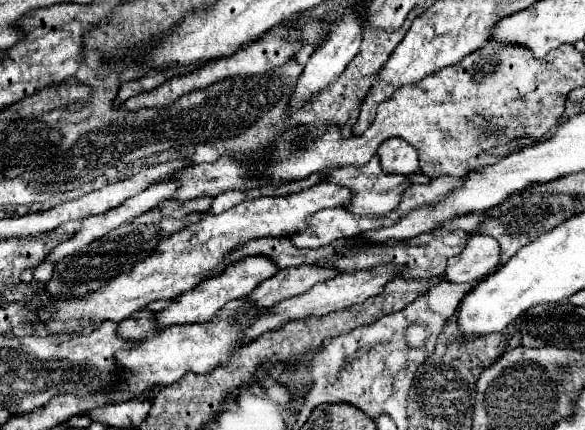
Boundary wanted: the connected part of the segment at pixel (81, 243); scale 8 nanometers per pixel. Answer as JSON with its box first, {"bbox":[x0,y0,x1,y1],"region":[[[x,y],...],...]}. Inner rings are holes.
{"bbox":[45,181,179,263],"region":[[[159,181],[157,185],[151,185],[149,189],[139,193],[137,197],[131,197],[129,201],[123,201],[119,207],[113,207],[113,209],[101,213],[101,215],[83,219],[81,229],[73,237],[69,237],[69,241],[57,245],[57,249],[53,249],[53,253],[49,253],[49,257],[45,261],[57,263],[61,257],[77,253],[79,249],[83,249],[85,245],[89,245],[95,239],[103,237],[111,229],[131,221],[133,217],[139,217],[141,213],[153,209],[161,201],[171,199],[173,193],[177,191],[177,187],[179,187],[177,181]]]}

